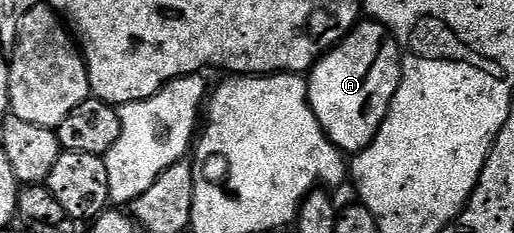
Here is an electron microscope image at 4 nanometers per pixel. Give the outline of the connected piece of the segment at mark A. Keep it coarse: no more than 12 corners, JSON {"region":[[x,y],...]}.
{"region":[[355,23],[310,68],[310,104],[339,151],[370,144],[402,49]]}

